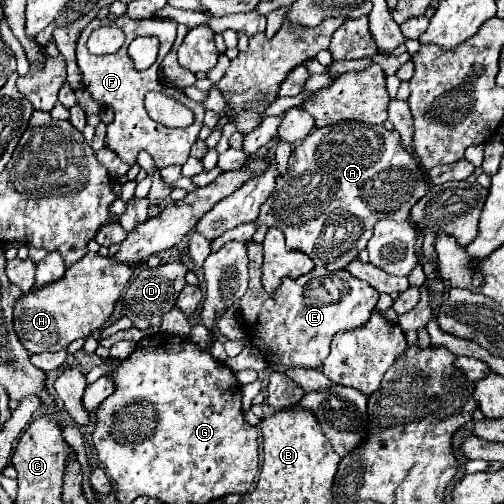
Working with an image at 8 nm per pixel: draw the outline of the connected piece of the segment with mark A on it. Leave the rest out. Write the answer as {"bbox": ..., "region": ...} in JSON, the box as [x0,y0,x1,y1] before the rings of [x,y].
{"bbox":[255,120,429,272],"region":[[[341,120],[341,124],[315,128],[293,150],[289,168],[281,178],[277,178],[277,186],[271,192],[269,200],[263,204],[255,226],[281,228],[289,250],[303,252],[315,262],[315,266],[323,266],[335,272],[343,270],[367,246],[377,220],[407,220],[411,208],[421,200],[421,196],[427,194],[427,190],[429,186],[425,182],[423,168],[415,162],[413,156],[403,150],[395,130],[389,132],[385,126]]]}

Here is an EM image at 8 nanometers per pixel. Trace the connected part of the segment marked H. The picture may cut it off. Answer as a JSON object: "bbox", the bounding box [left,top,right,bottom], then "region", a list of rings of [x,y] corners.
{"bbox":[15,252,133,352],"region":[[[87,252],[77,264],[67,268],[65,276],[49,288],[39,288],[23,294],[15,308],[15,332],[21,344],[31,352],[59,352],[77,338],[87,338],[101,330],[113,316],[115,304],[121,300],[133,268],[117,264],[113,258],[103,258],[95,252]]]}

